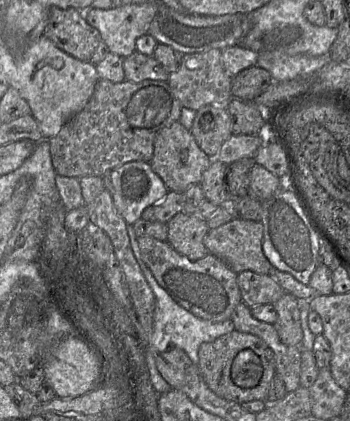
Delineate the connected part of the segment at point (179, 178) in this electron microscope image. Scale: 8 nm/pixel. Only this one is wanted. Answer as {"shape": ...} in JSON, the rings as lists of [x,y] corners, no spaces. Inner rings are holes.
{"shape":[[[174,122],[157,133],[149,164],[169,191],[183,193],[191,185],[200,184],[203,172],[209,167],[211,161],[212,158],[200,149],[191,131],[179,122]]]}

